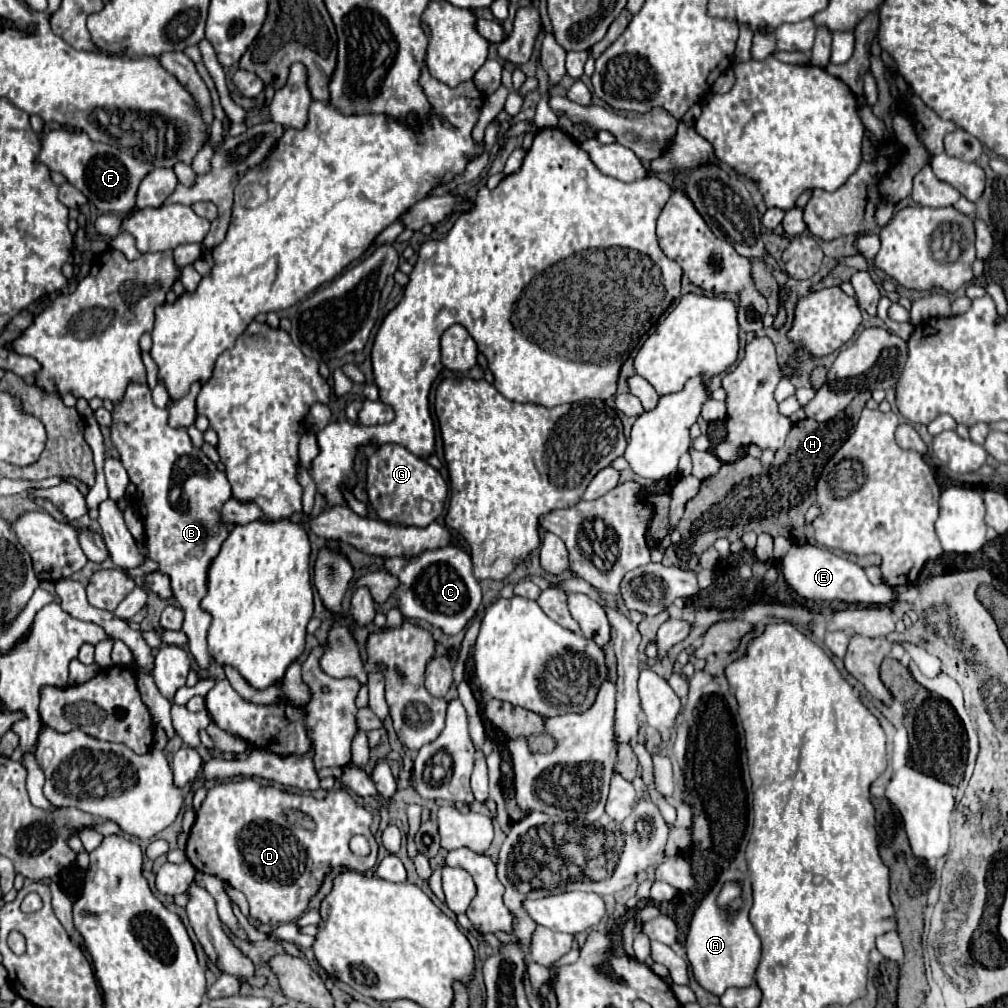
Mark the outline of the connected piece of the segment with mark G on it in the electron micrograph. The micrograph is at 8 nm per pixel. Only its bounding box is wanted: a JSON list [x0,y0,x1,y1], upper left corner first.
[367,445,447,527]

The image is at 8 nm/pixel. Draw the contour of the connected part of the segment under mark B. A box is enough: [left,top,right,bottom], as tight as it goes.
[111,383,233,671]

